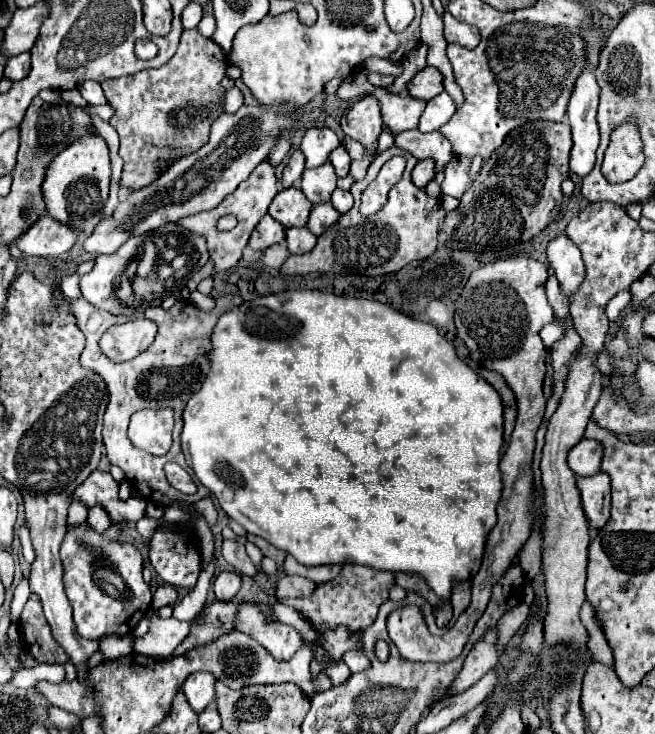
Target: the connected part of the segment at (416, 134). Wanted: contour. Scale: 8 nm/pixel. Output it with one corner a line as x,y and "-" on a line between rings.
418,129
404,131
394,137
394,145
400,147
402,151
414,155
418,161
432,159
434,161
434,171
442,171
448,161
452,159
450,155
450,141
442,137
442,133
420,133

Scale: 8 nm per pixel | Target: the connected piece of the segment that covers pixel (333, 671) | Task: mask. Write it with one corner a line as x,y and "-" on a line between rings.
342,661
336,663
336,665
328,665
324,669
324,673
332,679
332,685
340,685
340,683
346,682
351,675
350,669

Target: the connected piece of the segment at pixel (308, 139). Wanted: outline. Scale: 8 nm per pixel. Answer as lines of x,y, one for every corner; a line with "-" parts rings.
328,127
308,129
302,139
302,145
300,145
300,149
306,157
306,167
322,165
338,145
340,145
340,141
332,129
328,129

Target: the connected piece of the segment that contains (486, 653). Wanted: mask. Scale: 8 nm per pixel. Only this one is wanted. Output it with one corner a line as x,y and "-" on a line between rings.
490,629
468,653
462,671
458,673
456,681
452,683
452,695
472,687
480,677
484,677
494,665
498,663
498,649
496,649
496,629

